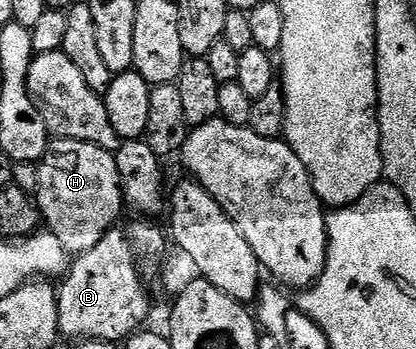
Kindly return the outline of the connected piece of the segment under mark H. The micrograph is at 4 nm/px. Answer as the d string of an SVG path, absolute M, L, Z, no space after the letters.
M52 139L38 165L35 201L46 229L70 255L94 248L124 211L124 187L116 155L85 141Z

